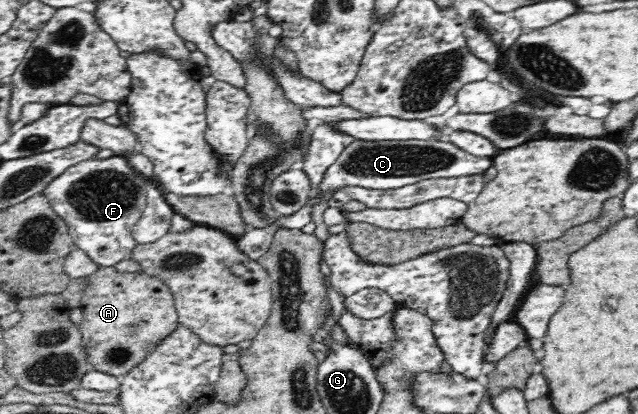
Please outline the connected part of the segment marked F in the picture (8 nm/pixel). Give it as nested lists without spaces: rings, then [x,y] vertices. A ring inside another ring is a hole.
[[[114,155],[68,167],[45,186],[42,194],[65,220],[74,247],[83,250],[93,263],[111,267],[129,257],[137,245],[132,229],[147,206],[146,185],[126,157]]]

